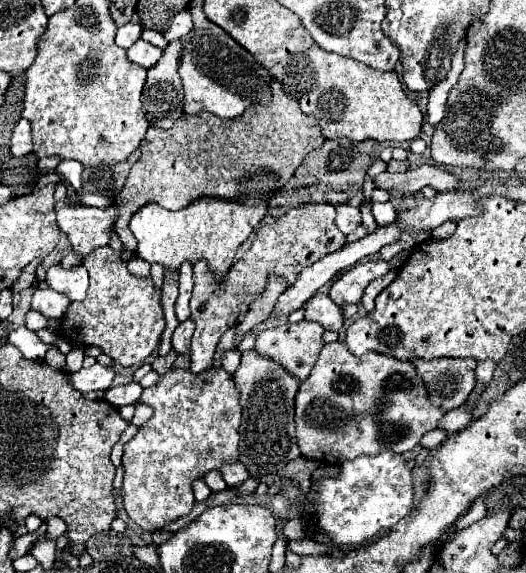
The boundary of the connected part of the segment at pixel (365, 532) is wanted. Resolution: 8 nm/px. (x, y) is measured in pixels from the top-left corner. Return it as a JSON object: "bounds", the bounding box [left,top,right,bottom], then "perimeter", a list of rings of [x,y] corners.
{"bounds":[317,453,413,545],"perimeter":[[[379,453],[375,457],[355,457],[341,463],[341,475],[333,481],[317,483],[317,525],[339,545],[361,545],[381,529],[391,529],[413,507],[411,469],[403,455]]]}

